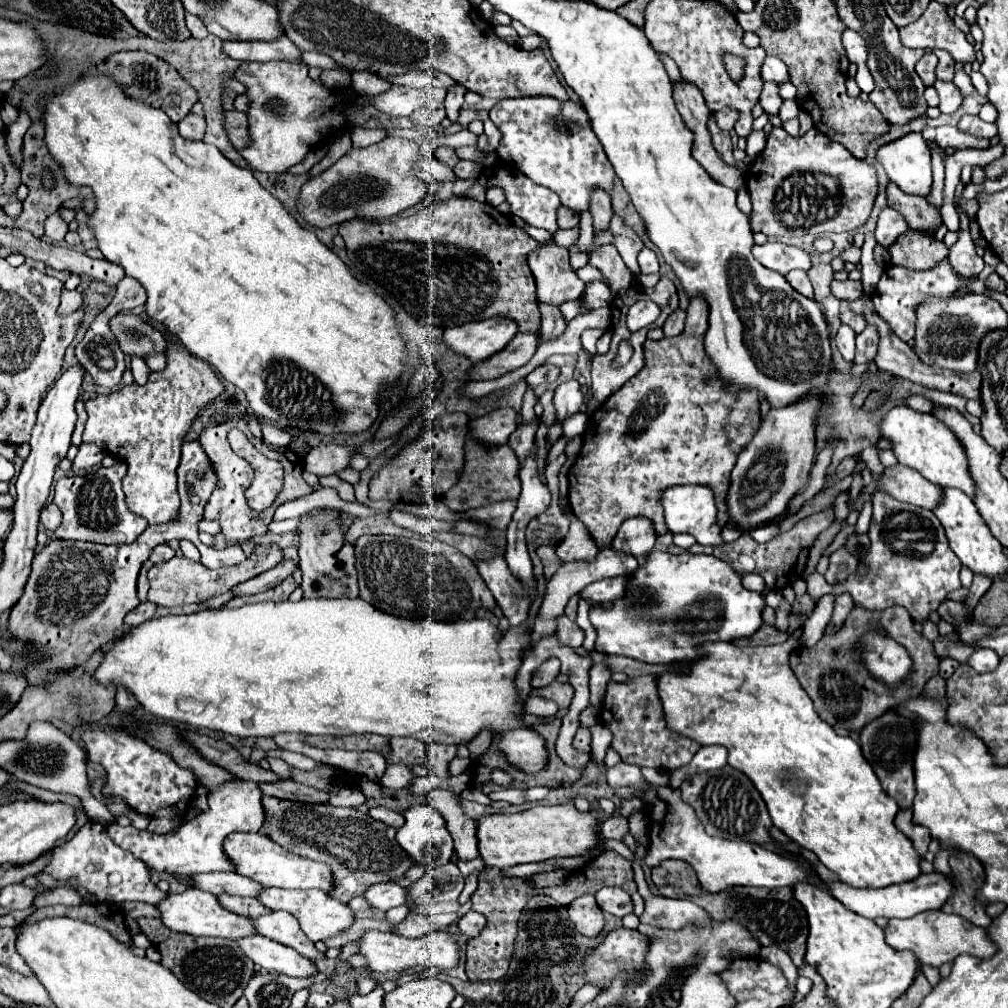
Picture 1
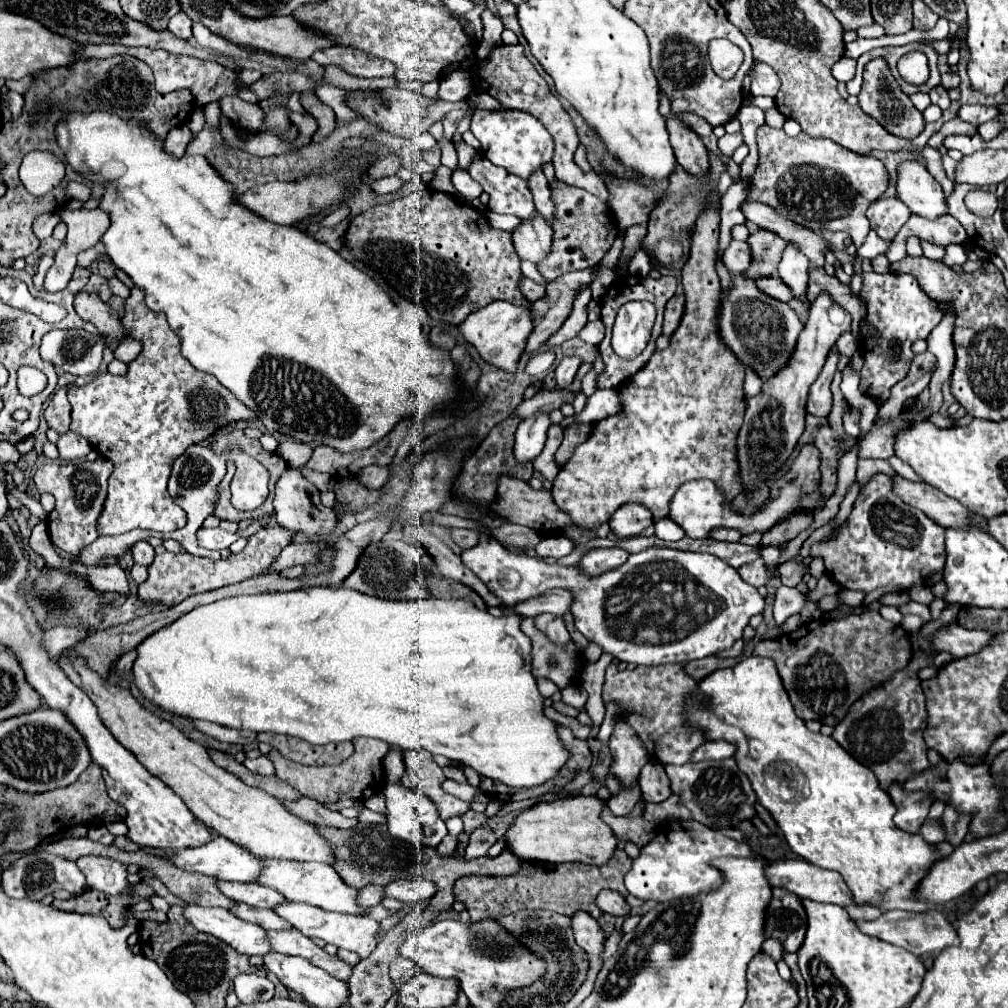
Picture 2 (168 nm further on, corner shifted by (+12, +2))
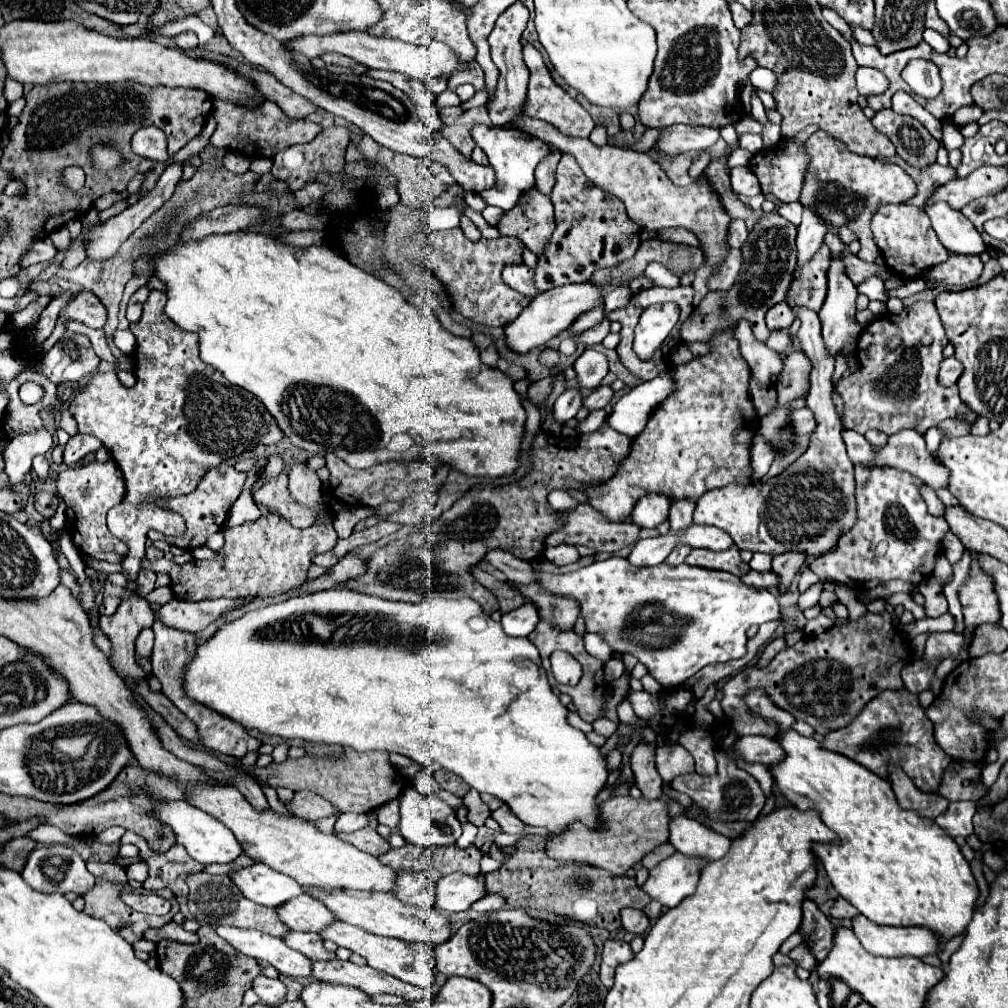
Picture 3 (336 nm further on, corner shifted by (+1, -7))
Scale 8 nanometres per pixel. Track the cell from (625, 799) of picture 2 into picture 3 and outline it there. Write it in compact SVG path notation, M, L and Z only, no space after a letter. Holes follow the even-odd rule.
M638 744L630 756L630 762L632 762L634 778L636 778L634 784L640 788L642 798L656 800L662 794L664 782L654 764L654 748L646 744Z

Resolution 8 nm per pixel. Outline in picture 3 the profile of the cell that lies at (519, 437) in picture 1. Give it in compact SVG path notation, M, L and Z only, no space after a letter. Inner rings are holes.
M598 386L590 396L584 398L582 408L586 408L588 412L600 410L600 408L604 408L610 402L610 398L612 398L612 388L610 386Z

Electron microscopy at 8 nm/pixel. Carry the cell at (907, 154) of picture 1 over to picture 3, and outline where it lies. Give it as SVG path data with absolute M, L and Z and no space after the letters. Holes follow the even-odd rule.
M934 202L926 206L926 214L944 248L960 254L980 254L986 250L986 244L974 224L966 220L960 210L950 208L948 202Z

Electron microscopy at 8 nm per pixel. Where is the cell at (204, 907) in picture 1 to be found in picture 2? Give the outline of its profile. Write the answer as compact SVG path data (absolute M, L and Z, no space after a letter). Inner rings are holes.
M185 905L185 917L197 927L197 931L209 933L243 955L263 955L271 953L271 943L267 941L267 931L255 923L247 923L235 917L231 911L221 907L199 907Z

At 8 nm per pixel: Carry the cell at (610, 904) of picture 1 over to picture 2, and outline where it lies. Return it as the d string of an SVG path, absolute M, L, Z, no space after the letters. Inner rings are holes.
M601 891L597 897L597 907L609 915L617 915L617 917L627 917L631 913L631 907L627 905L627 901L615 893L615 891Z

